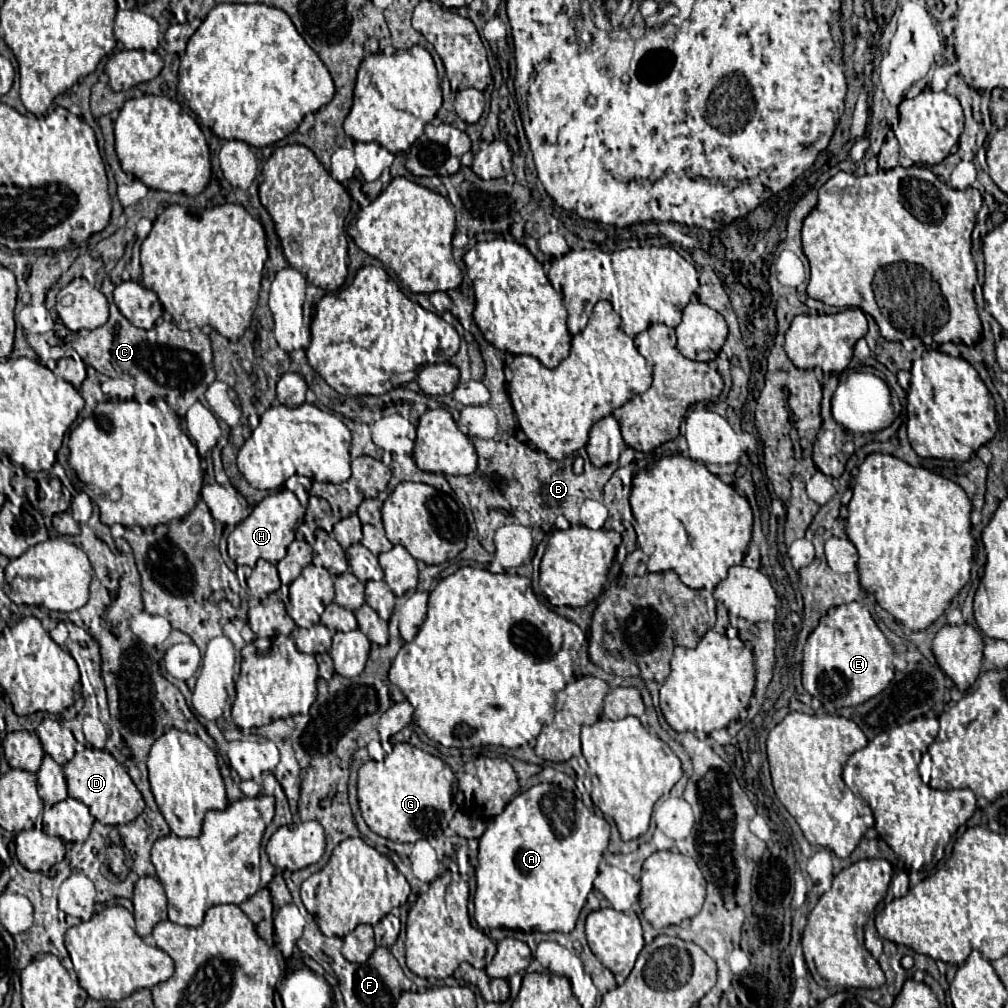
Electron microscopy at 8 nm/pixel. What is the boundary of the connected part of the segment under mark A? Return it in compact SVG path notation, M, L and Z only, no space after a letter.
M539 783L525 793L519 793L501 815L493 817L487 831L479 838L478 866L475 869L476 891L474 919L481 929L505 927L525 933L571 933L577 917L593 889L597 867L609 843L609 823L589 811L581 799L559 785Z

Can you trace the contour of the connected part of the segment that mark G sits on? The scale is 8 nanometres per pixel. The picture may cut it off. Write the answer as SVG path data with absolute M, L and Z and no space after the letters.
M397 743L385 761L361 765L357 783L361 815L373 833L399 843L415 843L443 833L457 811L453 805L453 781L455 773L445 761L409 743Z

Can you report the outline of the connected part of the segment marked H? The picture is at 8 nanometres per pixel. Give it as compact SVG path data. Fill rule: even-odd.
M281 489L279 493L265 497L251 511L251 515L245 521L241 521L235 527L235 531L229 535L229 539L227 539L229 557L237 565L249 565L249 567L253 567L257 563L257 559L265 559L269 563L281 561L285 557L289 543L295 539L295 531L303 519L303 513L305 513L305 507L301 507L297 497L289 489Z

